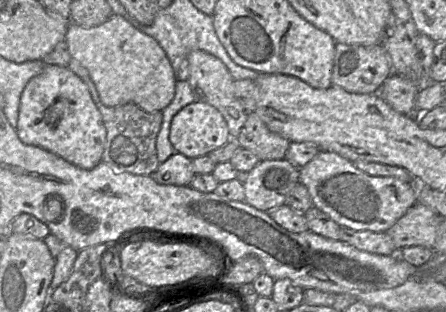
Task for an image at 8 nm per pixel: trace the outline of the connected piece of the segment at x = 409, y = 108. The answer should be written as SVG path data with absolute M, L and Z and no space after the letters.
M392 74L383 83L378 95L396 112L413 117L415 98L419 90L419 87L413 81Z

